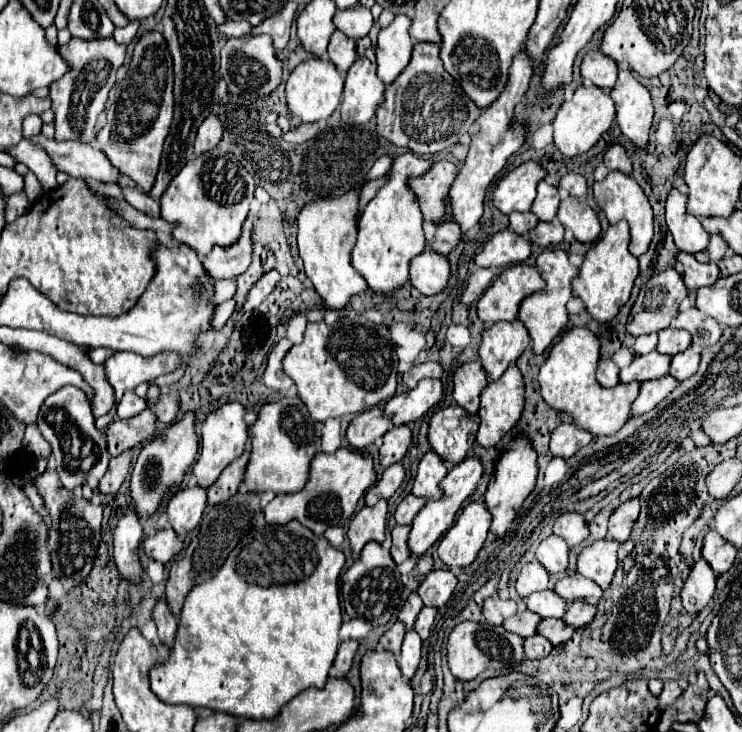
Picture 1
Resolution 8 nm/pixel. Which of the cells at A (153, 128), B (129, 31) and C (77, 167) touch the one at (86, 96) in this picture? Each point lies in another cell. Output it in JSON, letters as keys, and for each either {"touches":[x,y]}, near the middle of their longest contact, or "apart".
{"A":{"touches":[96,135]},"B":{"touches":[118,43]},"C":{"touches":[73,141]}}

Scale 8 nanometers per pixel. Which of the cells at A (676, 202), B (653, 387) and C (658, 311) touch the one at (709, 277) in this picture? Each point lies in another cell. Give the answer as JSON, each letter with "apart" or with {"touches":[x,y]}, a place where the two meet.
{"A":{"touches":[686,252]},"B":"apart","C":{"touches":[684,282]}}

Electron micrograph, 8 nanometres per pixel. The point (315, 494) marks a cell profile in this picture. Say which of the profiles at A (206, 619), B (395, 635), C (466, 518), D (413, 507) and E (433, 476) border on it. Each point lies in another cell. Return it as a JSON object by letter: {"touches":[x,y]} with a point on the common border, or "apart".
{"A":{"touches":[298,521]},"B":"apart","C":"apart","D":"apart","E":"apart"}

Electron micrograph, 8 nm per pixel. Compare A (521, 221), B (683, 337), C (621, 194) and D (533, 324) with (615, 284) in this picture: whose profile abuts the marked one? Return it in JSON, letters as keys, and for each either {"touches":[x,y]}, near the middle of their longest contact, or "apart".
{"A":"apart","B":"apart","C":{"touches":[629,234]},"D":{"touches":[572,282]}}

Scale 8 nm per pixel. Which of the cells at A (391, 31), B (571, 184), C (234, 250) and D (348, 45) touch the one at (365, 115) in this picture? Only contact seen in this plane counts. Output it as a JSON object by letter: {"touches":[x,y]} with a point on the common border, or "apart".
{"A":{"touches":[378,76]},"B":"apart","C":"apart","D":{"touches":[350,66]}}

